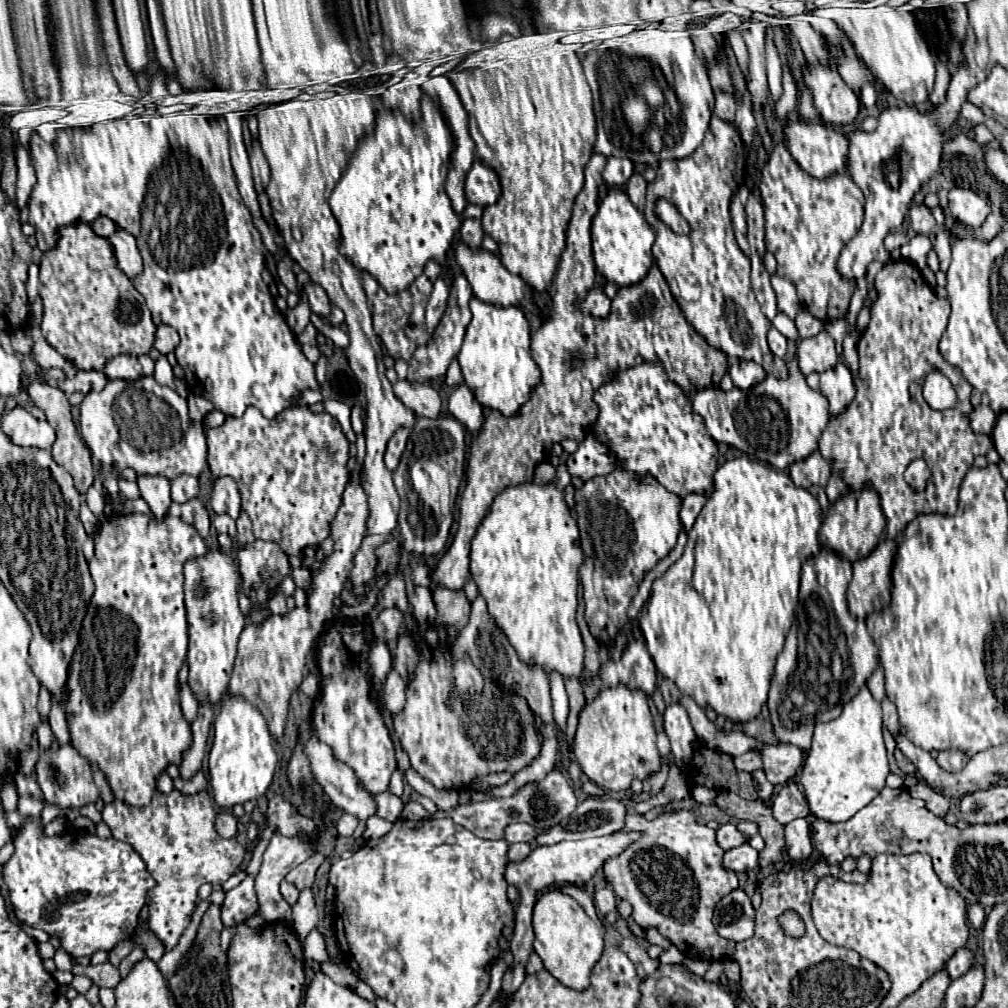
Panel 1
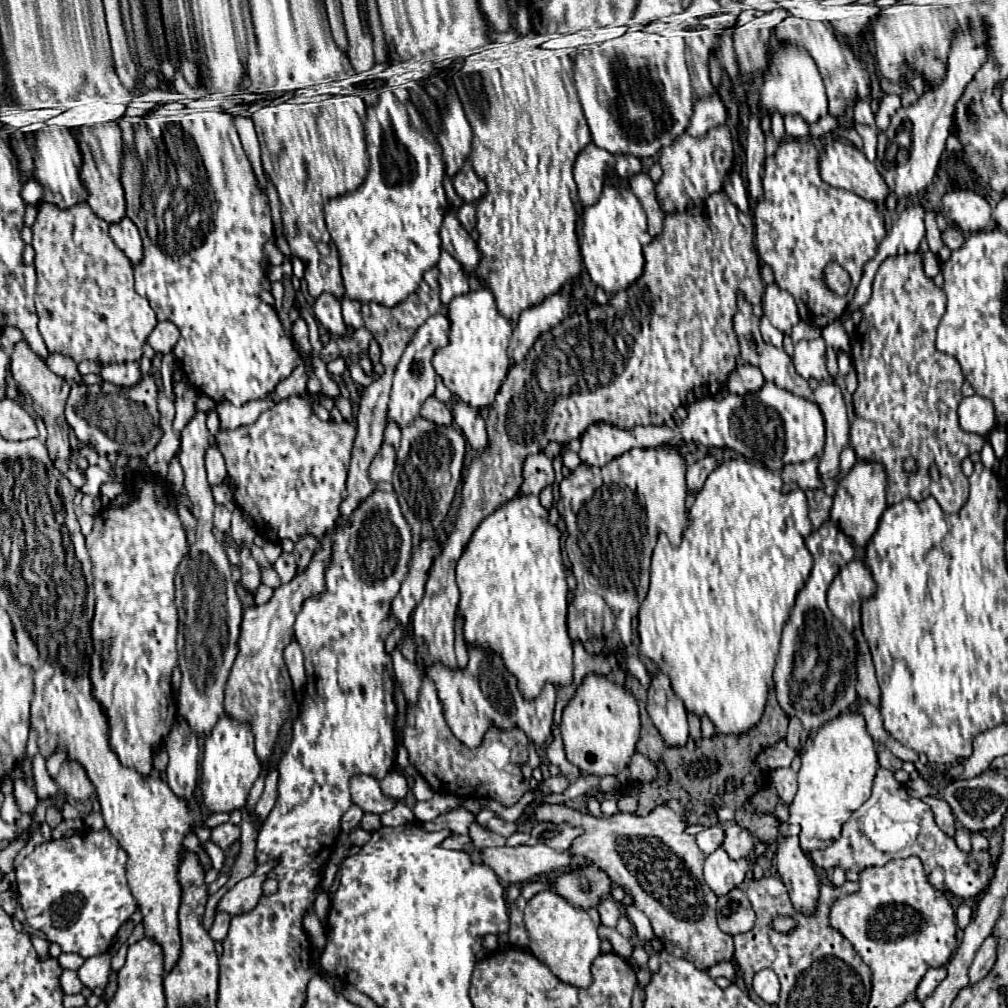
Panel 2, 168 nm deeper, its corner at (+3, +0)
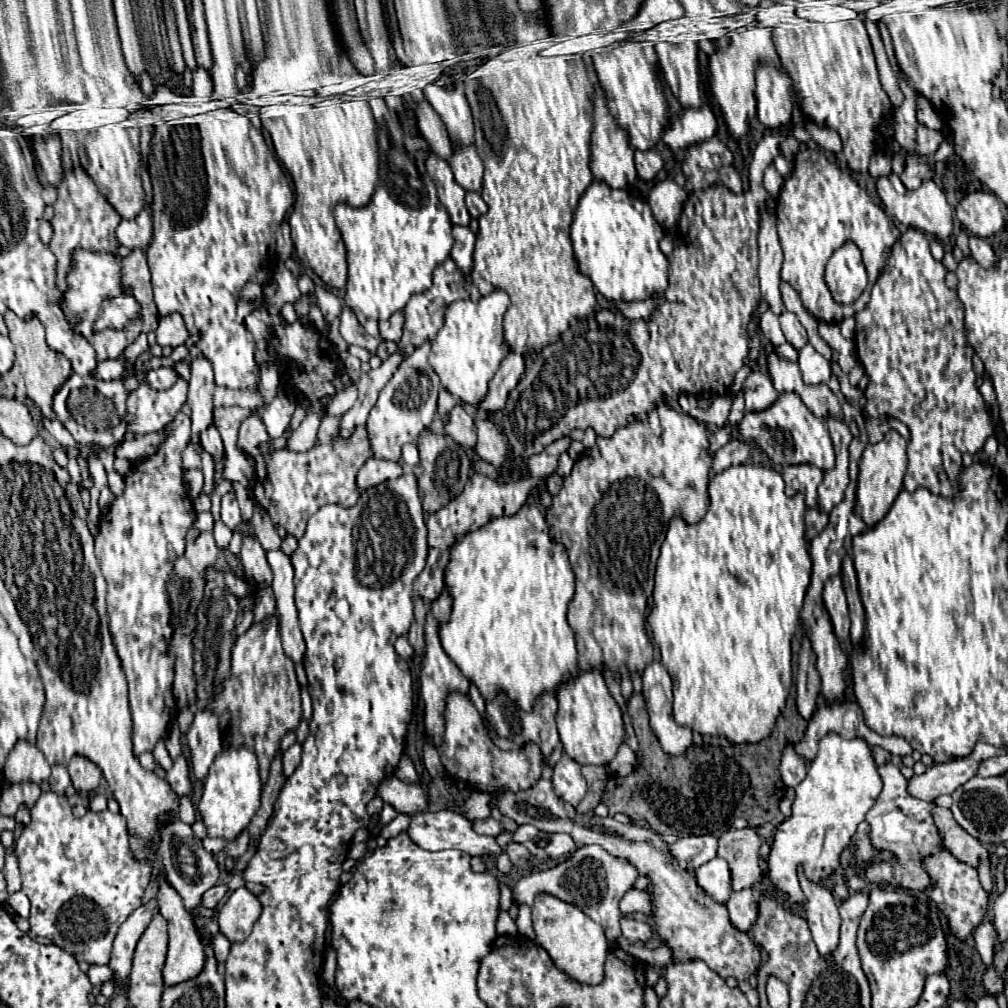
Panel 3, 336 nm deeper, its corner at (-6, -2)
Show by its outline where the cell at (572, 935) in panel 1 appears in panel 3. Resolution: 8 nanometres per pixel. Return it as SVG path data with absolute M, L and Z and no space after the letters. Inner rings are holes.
M539 894L533 904L533 926L535 926L535 944L539 944L553 960L555 968L565 972L571 980L581 984L601 984L603 982L603 964L607 956L607 938L603 928L583 914L577 906L567 904L551 894Z

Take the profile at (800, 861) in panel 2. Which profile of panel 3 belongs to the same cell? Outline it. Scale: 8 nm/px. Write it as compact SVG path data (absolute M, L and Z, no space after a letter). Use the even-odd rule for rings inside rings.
M801 880L803 894L807 896L805 914L811 936L817 944L821 956L831 954L839 944L839 910L833 894L823 884L811 884L809 880Z

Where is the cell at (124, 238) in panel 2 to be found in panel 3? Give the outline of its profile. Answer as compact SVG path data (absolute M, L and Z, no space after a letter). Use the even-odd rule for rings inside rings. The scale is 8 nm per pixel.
M141 210L135 218L131 220L121 220L117 226L117 240L119 244L135 250L147 250L153 238L153 222L147 210Z

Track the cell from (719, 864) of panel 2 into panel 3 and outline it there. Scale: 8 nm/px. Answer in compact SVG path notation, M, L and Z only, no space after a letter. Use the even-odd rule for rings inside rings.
M709 860L707 864L699 866L695 872L693 872L695 880L697 880L697 886L703 888L715 902L721 902L725 904L729 900L729 894L731 894L731 872L727 868L727 862L725 860Z

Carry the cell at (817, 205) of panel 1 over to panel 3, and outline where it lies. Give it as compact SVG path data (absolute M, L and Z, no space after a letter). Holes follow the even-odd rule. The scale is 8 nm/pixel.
M805 148L797 154L793 172L785 180L779 196L781 200L777 198L777 232L785 254L781 278L797 290L803 306L817 320L839 324L849 314L849 310L843 304L835 304L833 296L829 294L829 286L823 286L827 260L831 258L835 248L843 244L843 240L855 240L863 250L869 284L851 306L851 310L858 312L869 302L869 292L887 258L891 256L891 248L899 238L899 230L883 212L883 208L875 204L863 188L857 186L853 176L831 162L821 150Z

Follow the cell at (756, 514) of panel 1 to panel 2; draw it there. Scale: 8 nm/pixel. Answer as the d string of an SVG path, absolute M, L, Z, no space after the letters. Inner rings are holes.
M744 458L724 460L706 480L702 492L698 492L696 502L690 510L690 524L682 536L680 546L672 546L666 542L666 536L658 536L658 544L652 554L652 568L650 568L650 588L648 596L640 604L638 612L638 634L640 634L640 652L648 656L658 670L662 670L672 684L672 690L684 700L684 706L688 712L694 712L696 716L710 716L716 730L722 734L742 734L750 730L758 720L762 718L764 704L768 698L768 690L772 684L772 672L778 660L780 650L780 636L784 630L784 624L788 622L790 610L794 606L798 590L804 586L810 568L812 568L812 554L806 550L804 540L812 534L812 524L808 518L808 500L802 490L792 490L788 494L782 494L782 478L780 474L774 474L761 464L747 462Z

